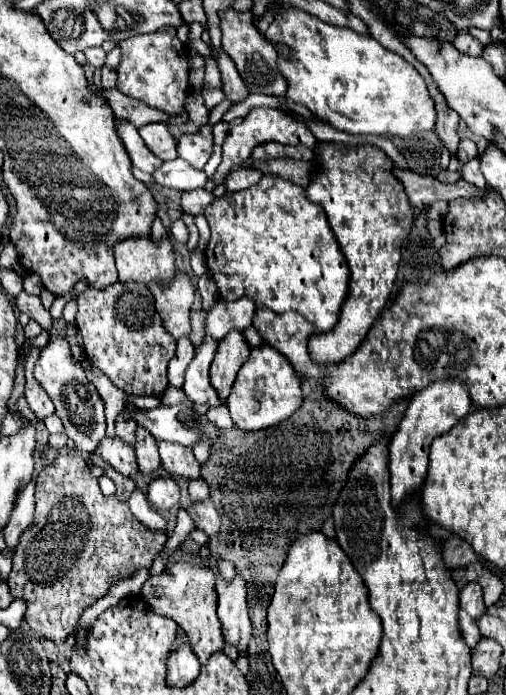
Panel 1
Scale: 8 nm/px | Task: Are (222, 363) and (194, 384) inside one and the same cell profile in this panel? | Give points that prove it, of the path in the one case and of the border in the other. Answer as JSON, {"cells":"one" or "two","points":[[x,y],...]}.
{"cells":"two","points":[[218,341],[217,349],[214,351],[214,356],[210,363],[210,385],[217,391],[219,398],[225,402]]}

